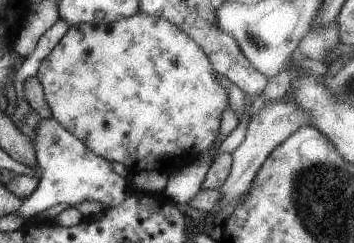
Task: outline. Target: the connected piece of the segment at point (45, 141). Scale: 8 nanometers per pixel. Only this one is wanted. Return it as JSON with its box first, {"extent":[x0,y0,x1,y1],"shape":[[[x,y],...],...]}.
{"extent":[16,118,129,223],"shape":[[[40,118],[31,142],[39,169],[38,183],[34,191],[22,199],[21,206],[16,211],[25,217],[26,223],[40,215],[44,209],[57,203],[74,206],[75,203],[91,199],[111,208],[126,198],[129,191],[127,178],[117,175],[108,160],[94,155],[80,139],[68,133],[55,118]]]}

